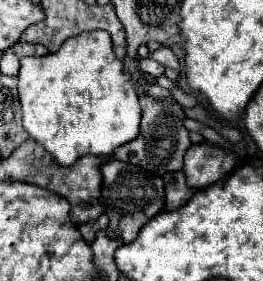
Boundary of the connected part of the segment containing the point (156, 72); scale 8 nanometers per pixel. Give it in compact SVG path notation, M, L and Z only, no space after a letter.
M141 59L139 65L141 65L143 73L149 73L153 77L161 77L163 75L163 65L157 63L157 61L153 61L153 59Z

